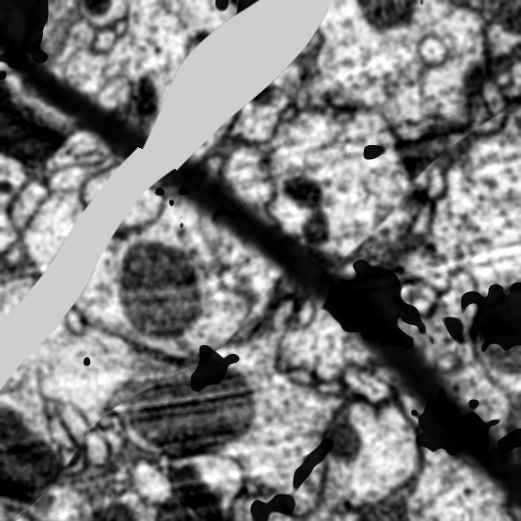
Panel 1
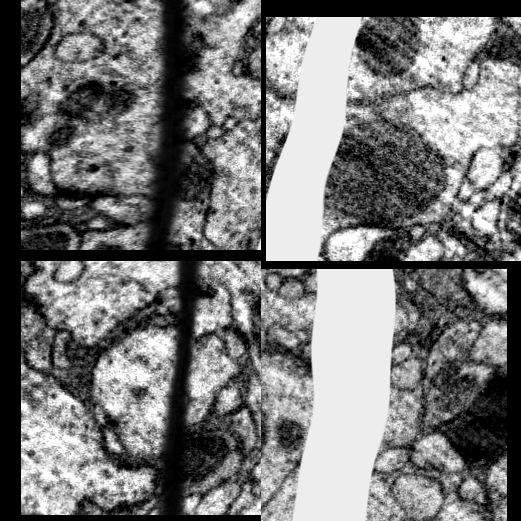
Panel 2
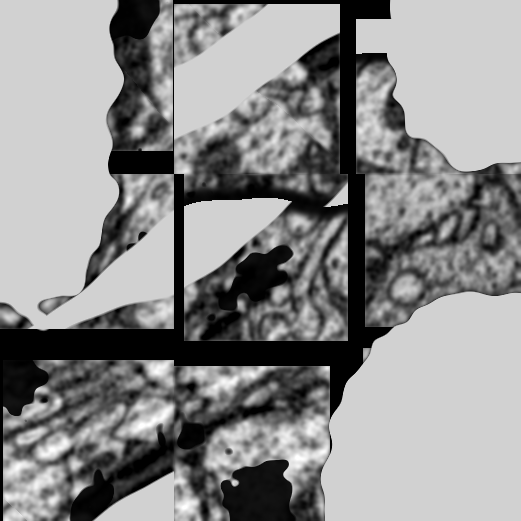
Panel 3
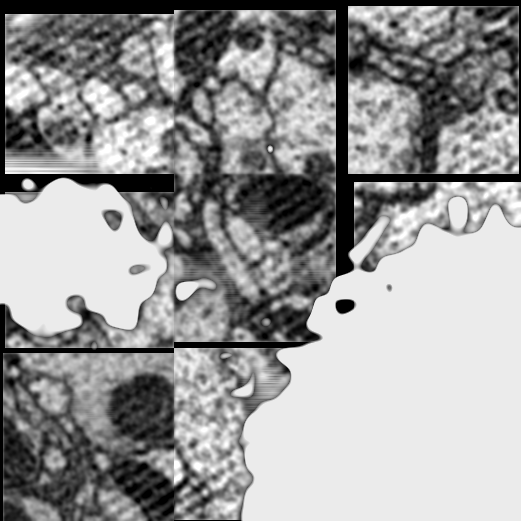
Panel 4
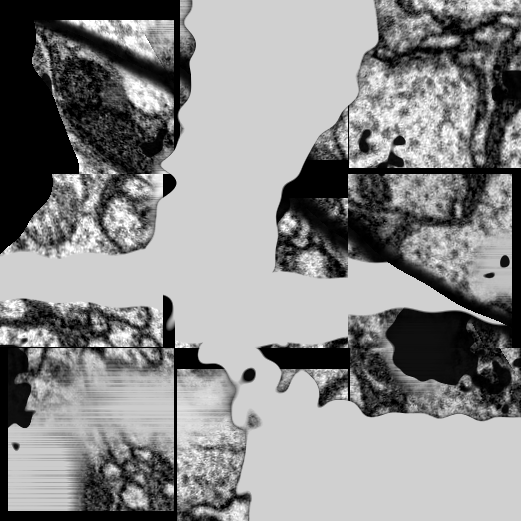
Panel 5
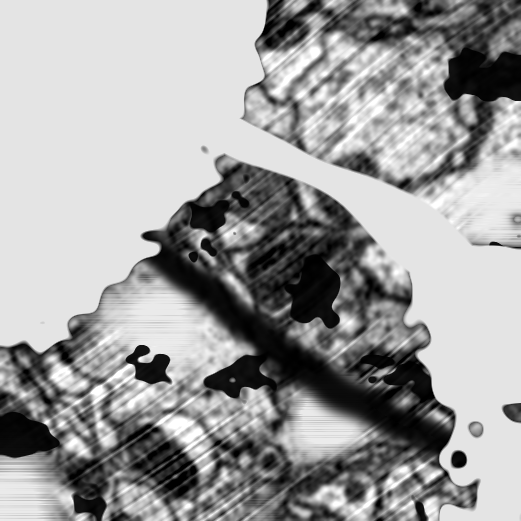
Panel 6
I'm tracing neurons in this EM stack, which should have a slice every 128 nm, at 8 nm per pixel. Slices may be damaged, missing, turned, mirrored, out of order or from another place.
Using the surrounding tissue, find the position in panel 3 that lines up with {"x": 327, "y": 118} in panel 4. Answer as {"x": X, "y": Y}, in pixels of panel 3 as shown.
{"x": 292, "y": 454}

